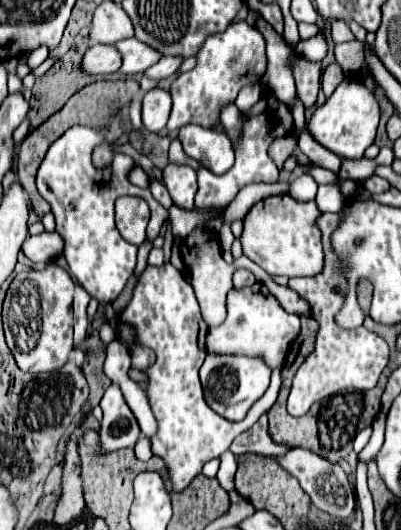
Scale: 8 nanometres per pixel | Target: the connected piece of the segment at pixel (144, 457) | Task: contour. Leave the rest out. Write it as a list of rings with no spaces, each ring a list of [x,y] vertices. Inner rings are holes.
[[[142,435],[142,437],[138,439],[138,443],[136,443],[134,451],[136,451],[136,455],[138,455],[138,459],[140,459],[140,461],[148,461],[148,459],[154,455],[154,453],[152,453],[152,449],[150,449],[150,439],[148,439],[146,435]]]

